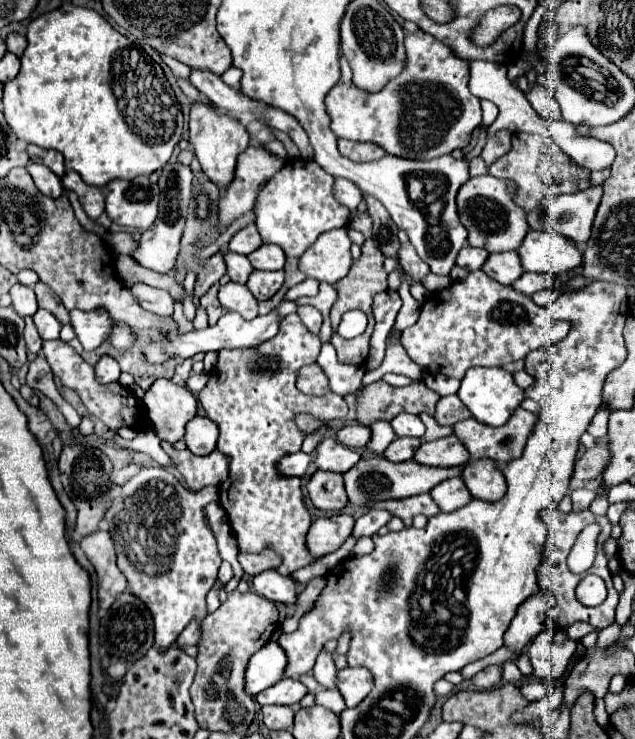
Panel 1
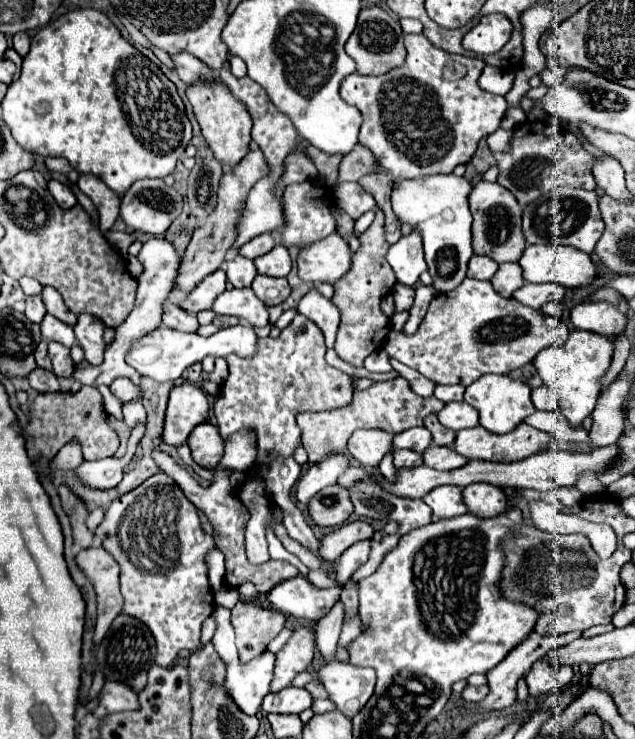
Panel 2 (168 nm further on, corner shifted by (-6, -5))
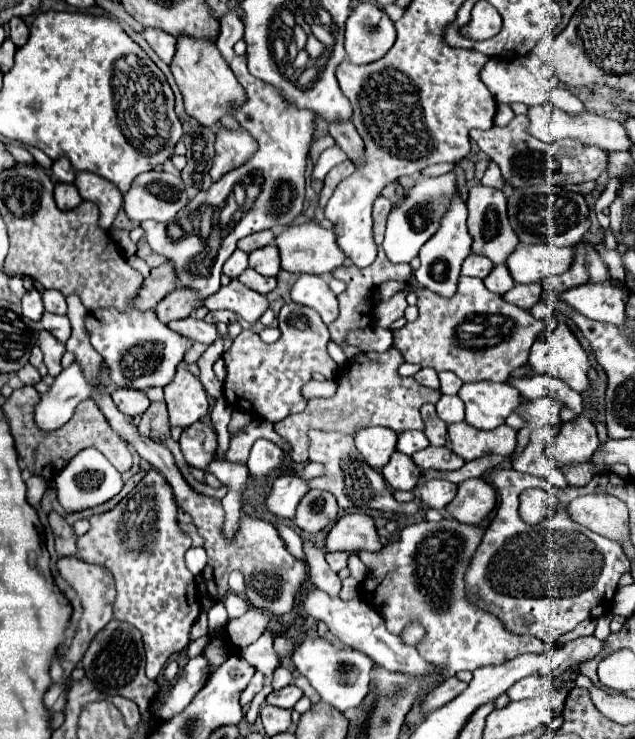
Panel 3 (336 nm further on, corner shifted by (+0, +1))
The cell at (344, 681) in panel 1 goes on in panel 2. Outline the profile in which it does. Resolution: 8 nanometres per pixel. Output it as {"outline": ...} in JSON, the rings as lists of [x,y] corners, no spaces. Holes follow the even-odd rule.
{"outline":[[[332,661],[328,665],[316,667],[316,673],[330,693],[330,699],[346,717],[354,717],[374,693],[374,669]]]}

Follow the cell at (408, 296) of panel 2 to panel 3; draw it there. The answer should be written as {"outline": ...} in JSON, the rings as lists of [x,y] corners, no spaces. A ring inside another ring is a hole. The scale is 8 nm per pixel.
{"outline":[[[402,289],[398,293],[394,293],[390,299],[382,301],[376,309],[374,309],[374,317],[376,317],[376,323],[384,329],[390,329],[390,325],[400,319],[404,315],[404,309],[408,307],[406,303],[406,295],[410,293],[410,289]]]}

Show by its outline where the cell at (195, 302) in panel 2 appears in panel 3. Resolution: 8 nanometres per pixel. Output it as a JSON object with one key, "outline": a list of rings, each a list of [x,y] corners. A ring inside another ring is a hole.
{"outline":[[[174,289],[168,297],[164,297],[160,301],[160,305],[156,305],[156,317],[162,323],[174,321],[174,319],[184,319],[188,315],[192,315],[192,311],[196,307],[200,307],[200,299],[196,297],[196,293],[192,293],[190,289]]]}

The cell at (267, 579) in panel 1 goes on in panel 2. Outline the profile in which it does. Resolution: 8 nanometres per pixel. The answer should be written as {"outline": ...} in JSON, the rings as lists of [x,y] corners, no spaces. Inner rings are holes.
{"outline":[[[302,575],[282,581],[266,593],[266,601],[278,611],[308,621],[318,621],[320,617],[324,617],[330,611],[332,601],[338,601],[338,597],[340,587],[318,589]]]}

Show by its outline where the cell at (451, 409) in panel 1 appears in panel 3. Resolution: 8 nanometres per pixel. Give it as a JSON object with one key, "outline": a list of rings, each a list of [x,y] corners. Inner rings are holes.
{"outline":[[[442,395],[436,403],[436,413],[448,425],[460,423],[464,421],[464,403],[458,395]]]}

